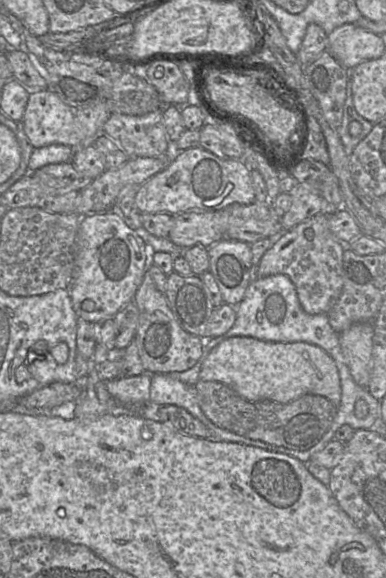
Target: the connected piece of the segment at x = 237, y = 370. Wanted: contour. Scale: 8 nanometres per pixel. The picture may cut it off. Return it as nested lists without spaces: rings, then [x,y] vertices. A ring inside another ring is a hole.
[[[245,336],[225,339],[211,350],[203,362],[199,380],[222,383],[249,402],[286,404],[305,394],[322,396],[337,408],[341,401],[335,361],[322,348],[305,342],[266,342]]]

